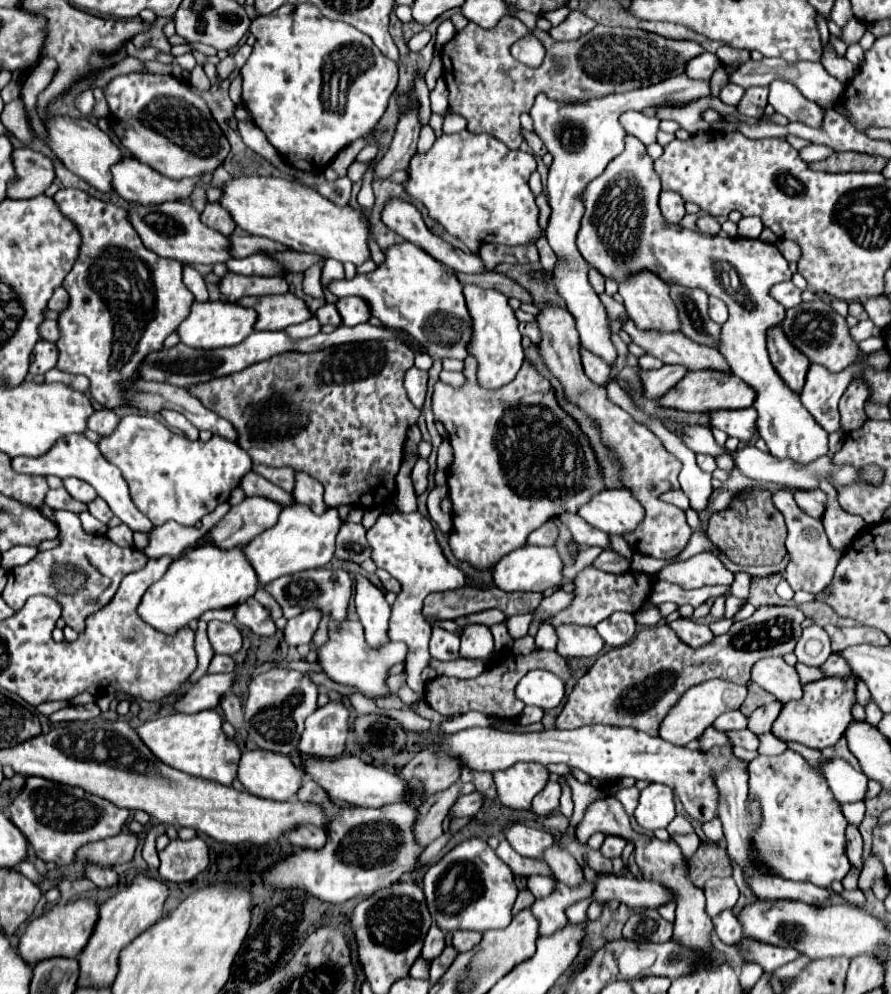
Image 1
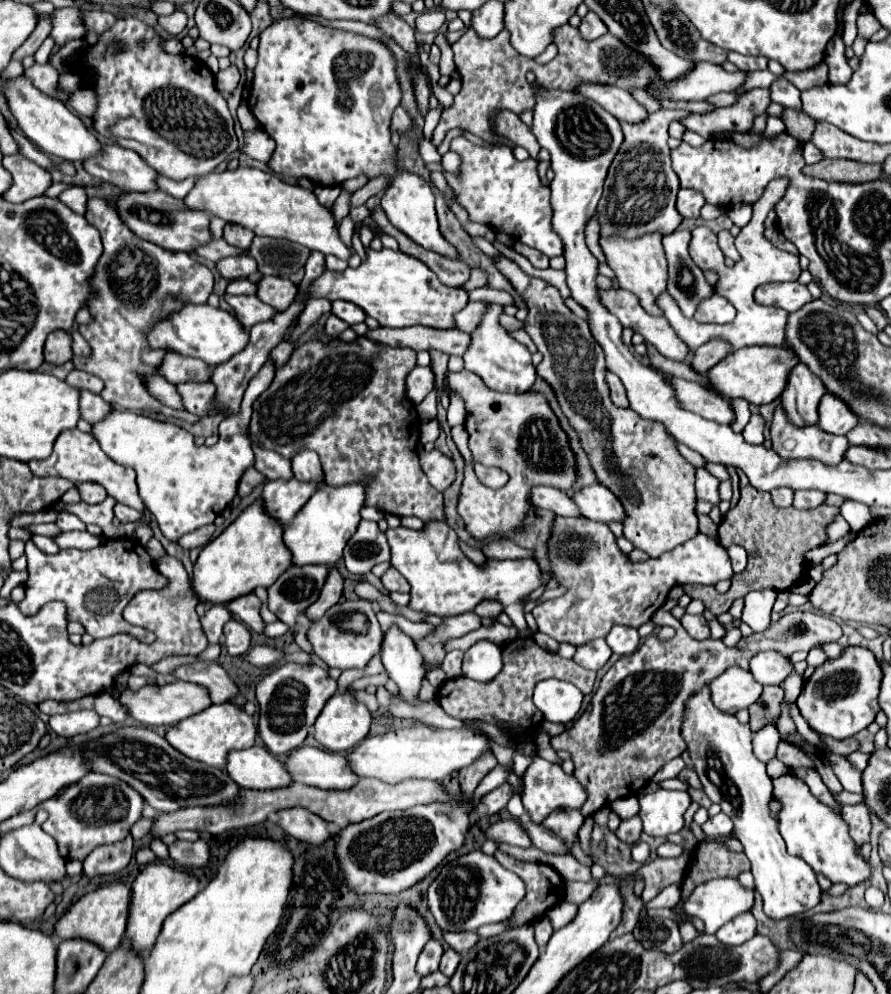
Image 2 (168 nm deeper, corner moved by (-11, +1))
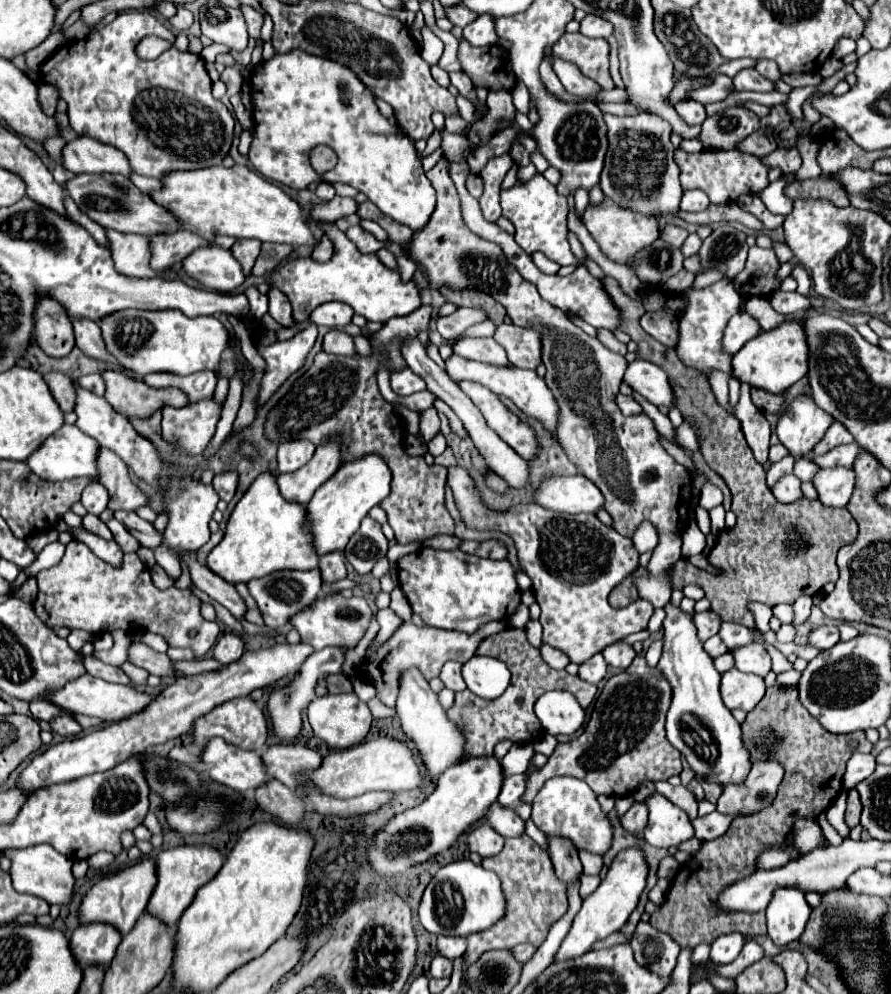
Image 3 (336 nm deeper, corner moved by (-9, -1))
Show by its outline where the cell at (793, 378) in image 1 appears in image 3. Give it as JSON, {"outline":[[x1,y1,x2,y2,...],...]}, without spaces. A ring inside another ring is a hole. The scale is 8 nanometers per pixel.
{"outline":[[798,396,780,416,776,434,794,458,810,456,834,418,820,410,812,398]]}

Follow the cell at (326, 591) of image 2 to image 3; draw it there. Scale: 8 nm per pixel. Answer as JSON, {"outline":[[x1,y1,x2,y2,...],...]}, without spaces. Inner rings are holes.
{"outline":[[336,550,336,554,324,554,320,556,320,572,324,582,336,582,346,578,346,560,344,552]]}

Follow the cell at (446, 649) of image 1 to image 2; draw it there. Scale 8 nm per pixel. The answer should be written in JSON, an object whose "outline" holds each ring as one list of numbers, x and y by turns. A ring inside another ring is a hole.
{"outline":[[452,650,452,652,446,654,446,658,444,658,444,662,442,662,442,670,446,672,448,678,458,678,458,676,462,674,462,670,460,670,460,666,462,666,462,656,464,656,462,650]]}

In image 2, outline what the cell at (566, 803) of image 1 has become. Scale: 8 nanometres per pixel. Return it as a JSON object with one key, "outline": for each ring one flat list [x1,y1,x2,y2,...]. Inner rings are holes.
{"outline":[[585,817,584,824,578,832,580,842,582,842,582,850,588,854,590,852,590,832,592,832,594,822,591,818]]}

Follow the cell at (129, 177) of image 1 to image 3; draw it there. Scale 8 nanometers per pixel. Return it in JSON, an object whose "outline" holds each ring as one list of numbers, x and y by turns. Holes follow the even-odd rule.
{"outline":[[80,136,62,148,62,166,74,174,122,174,130,176,132,168,126,156,108,144]]}

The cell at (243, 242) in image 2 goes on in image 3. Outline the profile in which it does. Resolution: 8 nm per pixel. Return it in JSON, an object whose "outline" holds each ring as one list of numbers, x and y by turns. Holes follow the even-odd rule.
{"outline":[[242,238,242,240,238,240,238,242,232,246,232,254,234,254,234,258,240,262,242,272,244,272,246,276,250,276,250,274,252,274,252,266,254,266,258,254,260,254,260,242,258,242,256,238,250,238,250,240]]}

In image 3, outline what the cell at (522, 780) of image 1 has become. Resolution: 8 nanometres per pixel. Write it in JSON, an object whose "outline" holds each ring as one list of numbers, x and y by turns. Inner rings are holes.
{"outline":[[558,776,544,784,532,802,532,822,546,836,568,838,576,850,588,850,604,856,612,846,612,824,608,814,598,804,596,794,590,790,590,786,586,786,586,782,570,776]]}

